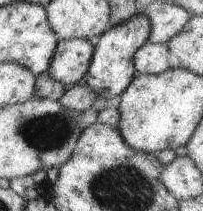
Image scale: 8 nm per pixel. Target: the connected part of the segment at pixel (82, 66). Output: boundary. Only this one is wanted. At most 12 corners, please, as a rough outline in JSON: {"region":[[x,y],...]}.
{"region":[[60,39],[48,74],[63,85],[79,84],[94,46]]}

